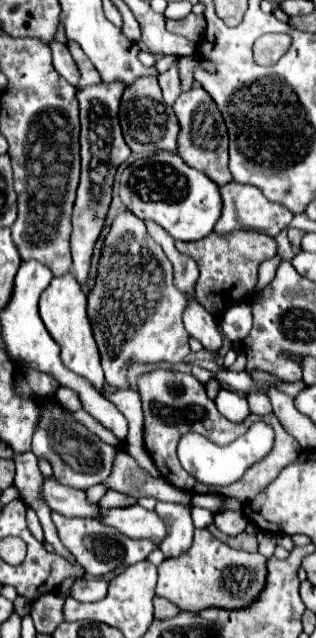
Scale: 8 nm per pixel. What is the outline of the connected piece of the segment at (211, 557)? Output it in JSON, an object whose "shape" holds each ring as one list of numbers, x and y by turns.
{"shape":[[196,529,194,543,188,553,164,559,158,565,156,595,192,613,210,607,242,609,244,605,252,605,252,601,260,597,260,589,264,589,264,579,268,573,266,561,268,559,260,553,246,553,228,547,226,543,212,537,208,529]]}

